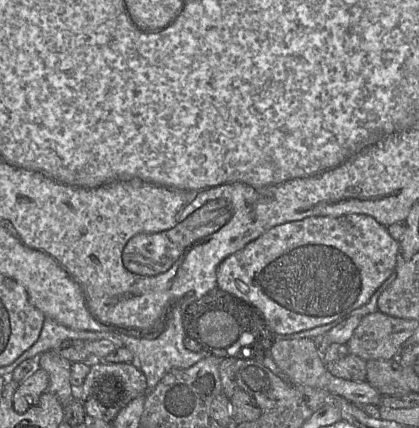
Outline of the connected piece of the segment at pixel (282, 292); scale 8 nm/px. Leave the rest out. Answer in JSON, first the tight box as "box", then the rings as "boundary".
{"box":[217,214,399,334],"boundary":[[[347,214],[338,217],[307,217],[303,220],[286,222],[274,226],[255,240],[248,243],[241,250],[226,257],[217,268],[217,287],[236,295],[255,307],[267,321],[275,334],[291,334],[330,324],[343,316],[351,316],[351,313],[354,310],[367,304],[371,296],[395,271],[399,251],[399,242],[390,236],[386,227],[378,223],[371,216],[363,214]]]}

